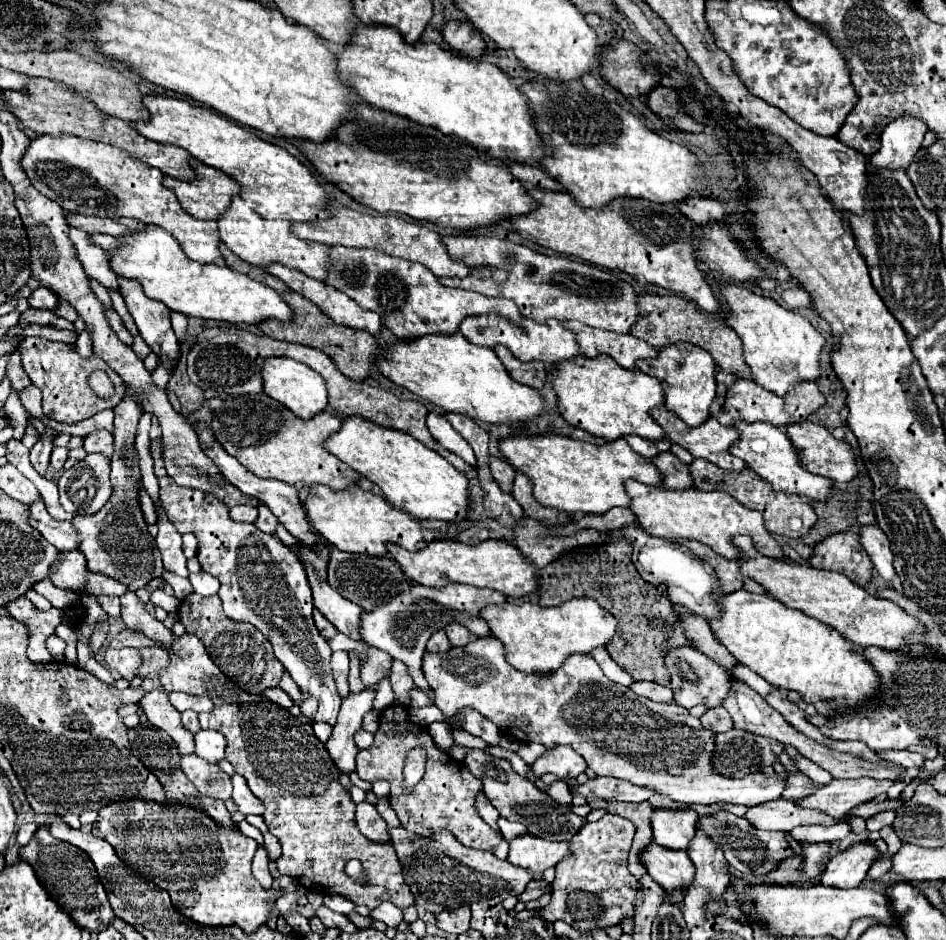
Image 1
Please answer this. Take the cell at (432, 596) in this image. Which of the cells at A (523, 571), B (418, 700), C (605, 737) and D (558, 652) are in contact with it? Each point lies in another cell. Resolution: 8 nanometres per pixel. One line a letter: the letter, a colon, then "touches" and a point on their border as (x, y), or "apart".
A: touches (461, 583)
B: touches (423, 692)
C: touches (425, 677)
D: touches (483, 618)

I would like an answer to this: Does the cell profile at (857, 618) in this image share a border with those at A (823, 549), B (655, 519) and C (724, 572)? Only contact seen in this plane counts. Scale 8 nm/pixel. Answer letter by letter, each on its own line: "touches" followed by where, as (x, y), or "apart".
A: touches (840, 573)
B: touches (752, 547)
C: touches (750, 577)

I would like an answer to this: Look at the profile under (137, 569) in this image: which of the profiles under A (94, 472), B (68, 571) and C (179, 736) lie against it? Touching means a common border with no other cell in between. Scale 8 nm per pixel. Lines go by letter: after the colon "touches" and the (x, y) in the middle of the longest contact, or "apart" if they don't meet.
A: touches (107, 499)
B: touches (84, 559)
C: apart

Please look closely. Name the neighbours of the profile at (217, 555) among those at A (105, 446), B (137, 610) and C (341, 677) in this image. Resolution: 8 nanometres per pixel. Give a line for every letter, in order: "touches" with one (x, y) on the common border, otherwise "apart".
A: apart
B: apart
C: touches (333, 677)

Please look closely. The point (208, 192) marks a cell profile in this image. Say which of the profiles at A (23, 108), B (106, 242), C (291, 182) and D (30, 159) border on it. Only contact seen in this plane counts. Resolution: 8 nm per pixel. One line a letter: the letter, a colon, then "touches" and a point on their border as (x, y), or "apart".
A: touches (180, 178)
B: apart
C: touches (219, 170)
D: touches (181, 204)

